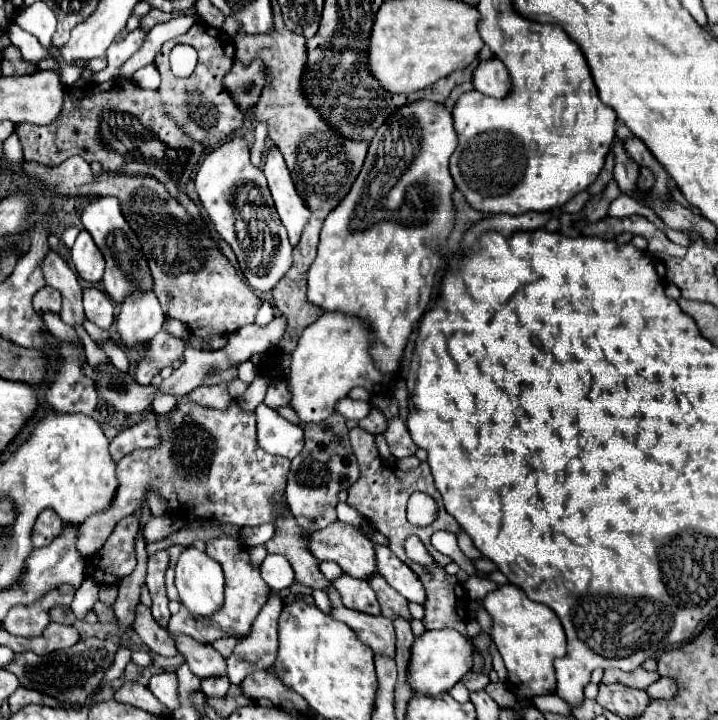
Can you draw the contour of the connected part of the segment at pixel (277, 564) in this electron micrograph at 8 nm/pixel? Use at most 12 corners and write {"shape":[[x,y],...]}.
{"shape":[[267,555],[261,575],[273,591],[293,583],[293,567],[283,555]]}

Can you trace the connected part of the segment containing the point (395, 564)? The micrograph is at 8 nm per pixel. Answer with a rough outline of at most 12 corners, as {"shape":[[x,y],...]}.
{"shape":[[375,547],[379,575],[425,605],[425,587],[389,547]]}

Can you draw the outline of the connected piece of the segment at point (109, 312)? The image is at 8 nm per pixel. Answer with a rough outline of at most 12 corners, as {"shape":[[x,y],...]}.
{"shape":[[83,289],[85,317],[111,329],[115,307],[101,289]]}

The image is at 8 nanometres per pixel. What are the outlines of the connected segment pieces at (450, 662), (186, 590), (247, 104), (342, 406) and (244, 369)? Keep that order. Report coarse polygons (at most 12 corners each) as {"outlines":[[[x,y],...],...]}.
{"outlines":[[[455,629],[413,643],[407,681],[449,691],[471,667],[473,645]],[[193,545],[175,585],[197,617],[223,605],[223,569]],[[261,59],[235,61],[223,77],[235,105],[257,105],[269,73]],[[349,397],[337,403],[337,411],[347,419],[369,415],[369,403]],[[251,361],[239,365],[239,379],[253,381],[257,367]]]}

